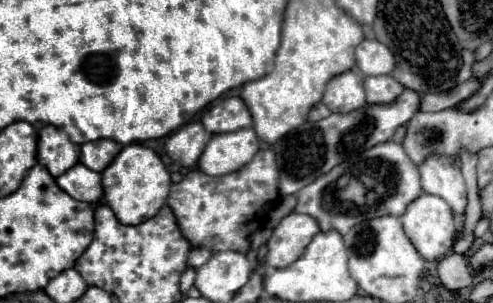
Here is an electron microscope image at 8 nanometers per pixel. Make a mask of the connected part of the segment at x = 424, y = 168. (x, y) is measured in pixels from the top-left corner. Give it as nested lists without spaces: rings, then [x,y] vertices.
[[[432,155],[420,167],[422,189],[424,193],[442,197],[454,215],[464,215],[466,209],[466,183],[458,167],[452,165],[452,159]]]

